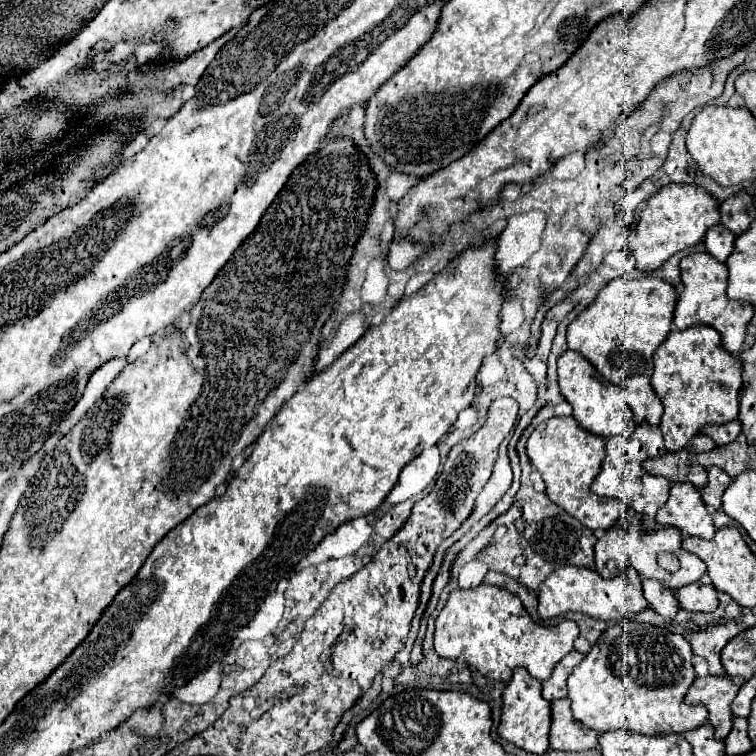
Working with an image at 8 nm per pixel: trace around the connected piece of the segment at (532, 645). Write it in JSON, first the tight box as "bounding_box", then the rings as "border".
{"bounding_box":[434,583,578,683],"border":[[[482,583],[476,589],[450,593],[444,609],[436,617],[434,649],[440,657],[464,661],[494,681],[508,683],[514,667],[524,667],[532,677],[544,681],[552,675],[556,663],[574,649],[576,637],[578,625],[574,621],[562,619],[556,625],[538,625],[516,595],[502,587]]]}

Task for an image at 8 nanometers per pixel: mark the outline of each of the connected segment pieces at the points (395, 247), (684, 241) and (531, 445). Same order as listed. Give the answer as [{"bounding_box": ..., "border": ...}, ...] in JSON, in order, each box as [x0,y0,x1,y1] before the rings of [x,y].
[{"bounding_box":[388,238,422,271],"border":[[[412,238],[394,242],[389,246],[388,264],[396,271],[406,269],[422,252],[422,245],[414,243]]]},{"bounding_box":[628,185,720,271],"border":[[[664,185],[646,201],[642,201],[634,209],[636,219],[632,221],[632,235],[628,239],[630,253],[636,259],[638,271],[656,271],[662,263],[666,263],[678,251],[694,247],[704,239],[704,233],[720,223],[718,201],[702,187],[690,185]]]},{"bounding_box":[526,417,626,531],"border":[[[552,417],[540,423],[526,443],[526,453],[532,465],[540,471],[550,501],[560,505],[564,511],[568,511],[592,531],[610,529],[626,509],[624,503],[620,503],[618,499],[606,499],[590,491],[590,485],[598,475],[602,459],[606,455],[604,447],[606,439],[582,429],[574,421],[574,417]]]}]

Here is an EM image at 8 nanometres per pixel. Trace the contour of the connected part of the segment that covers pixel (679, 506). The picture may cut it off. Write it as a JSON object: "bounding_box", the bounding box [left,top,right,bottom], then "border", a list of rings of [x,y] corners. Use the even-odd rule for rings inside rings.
{"bounding_box":[656,483,716,539],"border":[[[674,483],[670,489],[670,497],[656,513],[656,523],[672,525],[686,535],[712,539],[716,527],[712,523],[712,515],[708,513],[700,491],[688,483]]]}

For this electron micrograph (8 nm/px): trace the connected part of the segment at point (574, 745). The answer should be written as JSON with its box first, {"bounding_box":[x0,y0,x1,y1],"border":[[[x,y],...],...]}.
{"bounding_box":[550,699,598,751],"border":[[[570,699],[552,701],[550,749],[556,751],[586,751],[598,747],[598,731],[580,725],[574,719]]]}

